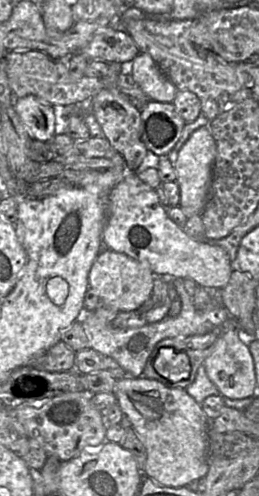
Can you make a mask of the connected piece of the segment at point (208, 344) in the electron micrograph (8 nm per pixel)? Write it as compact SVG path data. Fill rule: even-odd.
M230 316L220 326L203 335L193 335L186 338L165 338L157 343L145 365L142 377L154 379L170 388L186 389L191 385L200 366L213 351L217 341L229 330L240 330L238 321ZM171 347L187 354L190 360L191 371L186 380L171 382L162 377L154 368L154 361L161 348Z

